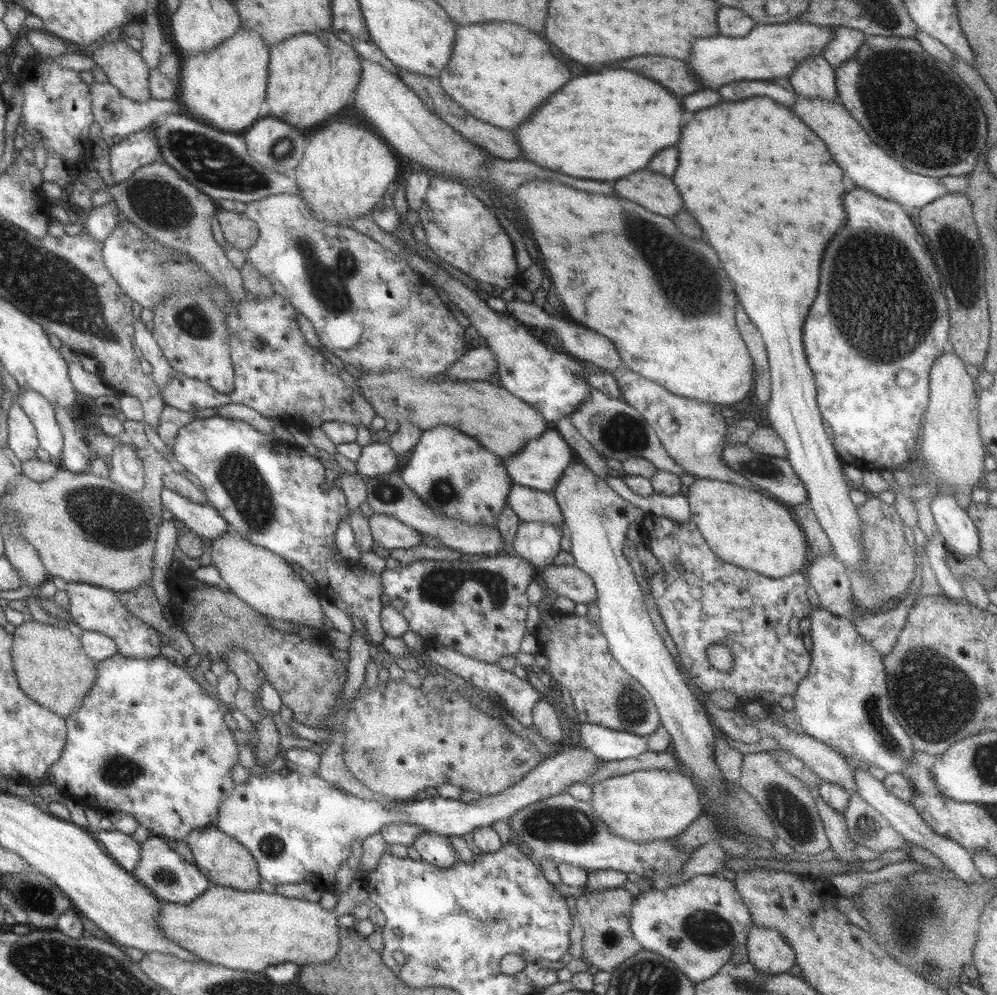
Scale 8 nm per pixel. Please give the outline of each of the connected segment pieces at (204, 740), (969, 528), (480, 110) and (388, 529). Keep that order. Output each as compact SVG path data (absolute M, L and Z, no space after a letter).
M120 653L109 656L106 660L96 662L96 684L84 695L80 708L71 712L65 719L67 737L64 750L60 758L52 764L48 772L47 780L53 783L66 796L74 798L78 804L109 812L131 813L139 824L148 828L151 836L157 835L164 839L176 840L179 844L187 842L188 835L192 830L208 827L215 822L220 812L223 799L232 794L235 782L232 771L239 763L239 745L234 738L233 730L230 730L224 721L225 712L219 700L210 697L185 668L170 662L162 656L158 658L136 659L122 656Z
M947 491L938 492L931 500L930 508L948 551L957 556L980 554L977 526L968 515L967 509L958 505L954 495Z
M508 22L460 26L456 30L452 58L438 76L446 94L472 116L494 126L513 130L522 124L552 92L562 88L572 76L570 70L552 56L550 44L532 42L526 36L534 34L518 24Z
M384 514L369 516L369 527L374 543L386 550L411 549L420 546L423 542L431 543L429 539L411 526L402 524L400 520Z

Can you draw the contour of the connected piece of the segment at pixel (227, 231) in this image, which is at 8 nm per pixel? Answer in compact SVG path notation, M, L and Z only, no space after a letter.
M220 209L216 216L221 224L225 240L236 249L246 252L257 242L259 228L244 213Z

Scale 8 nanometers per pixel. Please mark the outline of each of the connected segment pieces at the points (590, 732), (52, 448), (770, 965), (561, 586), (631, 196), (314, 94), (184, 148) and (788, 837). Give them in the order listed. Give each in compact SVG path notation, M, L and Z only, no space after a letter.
M581 723L577 726L577 734L581 746L604 761L624 760L649 751L647 737L598 724Z
M20 388L18 404L34 424L40 448L60 458L64 438L50 401L40 396L37 390Z
M754 926L746 942L748 961L760 972L770 975L789 972L796 964L796 953L778 931Z
M554 564L542 567L542 582L548 591L554 591L558 596L570 598L575 603L586 603L597 600L597 588L588 573L576 565L556 566Z
M648 170L632 172L630 176L612 183L616 195L636 202L644 208L662 216L672 216L682 210L684 202L673 179Z
M331 29L290 36L270 47L265 112L270 110L270 116L300 130L328 123L352 102L361 69L362 59L358 53L337 39Z
M168 114L158 123L155 133L161 146L161 161L175 168L188 182L212 199L248 204L286 192L300 196L293 175L276 172L258 163L249 154L245 138L218 130L186 114Z
M762 751L744 755L741 775L737 783L763 807L765 814L773 822L777 838L790 844L795 852L816 855L830 848L829 838L826 836L812 789L787 772L776 761L776 756L772 752Z

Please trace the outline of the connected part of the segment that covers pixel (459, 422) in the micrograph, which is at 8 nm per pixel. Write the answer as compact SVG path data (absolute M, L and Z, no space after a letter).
M391 370L381 373L367 372L362 373L356 378L364 399L373 407L375 414L384 418L388 422L398 423L412 423L418 429L426 431L439 425L446 425L459 429L462 433L478 440L484 448L490 452L497 454L500 458L510 458L510 455L520 452L530 440L540 438L546 432L547 424L544 417L534 409L534 407L526 404L526 402L513 396L502 385L492 384L490 381L479 380L461 380L445 378L443 380L417 379L410 376L403 370Z

